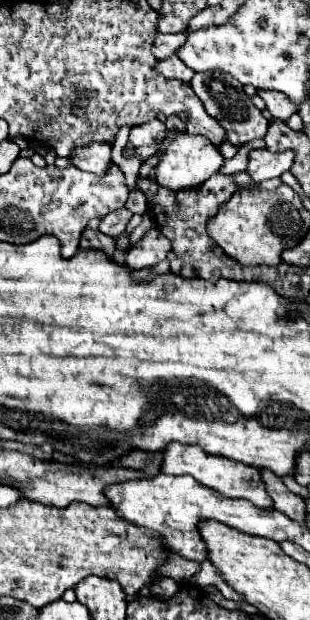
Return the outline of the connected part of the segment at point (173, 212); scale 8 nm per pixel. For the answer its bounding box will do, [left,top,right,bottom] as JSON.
[138,174,250,280]

